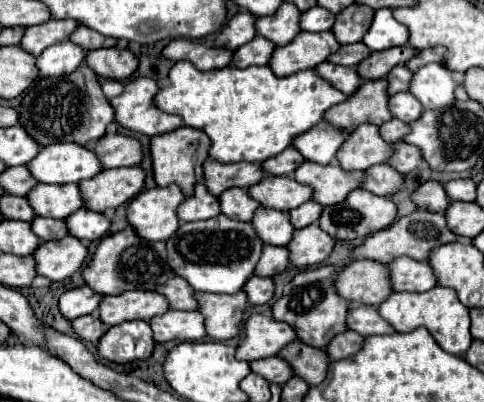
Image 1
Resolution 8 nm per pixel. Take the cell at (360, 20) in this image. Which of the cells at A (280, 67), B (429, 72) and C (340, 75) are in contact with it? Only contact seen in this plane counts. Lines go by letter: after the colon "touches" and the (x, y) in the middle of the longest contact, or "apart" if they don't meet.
A: touches (334, 37)
B: apart
C: apart

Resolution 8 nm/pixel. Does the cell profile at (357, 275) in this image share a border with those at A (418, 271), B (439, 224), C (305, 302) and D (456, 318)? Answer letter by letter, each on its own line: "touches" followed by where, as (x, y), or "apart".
A: touches (388, 278)
B: touches (369, 259)
C: touches (341, 296)
D: touches (384, 300)

